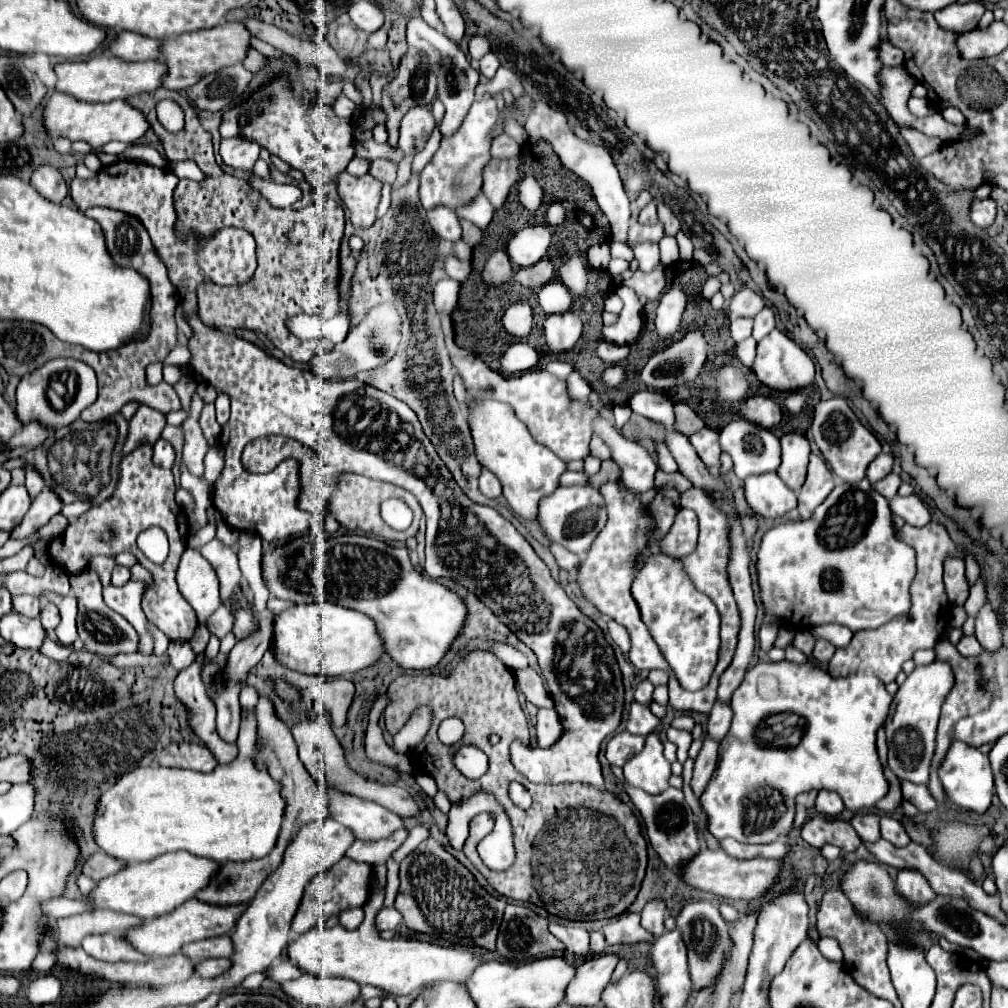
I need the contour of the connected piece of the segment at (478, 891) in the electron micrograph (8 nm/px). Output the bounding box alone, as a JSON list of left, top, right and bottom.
[394,838,506,950]

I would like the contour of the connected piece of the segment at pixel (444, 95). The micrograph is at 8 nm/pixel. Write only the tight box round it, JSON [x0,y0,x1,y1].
[406,16,480,136]

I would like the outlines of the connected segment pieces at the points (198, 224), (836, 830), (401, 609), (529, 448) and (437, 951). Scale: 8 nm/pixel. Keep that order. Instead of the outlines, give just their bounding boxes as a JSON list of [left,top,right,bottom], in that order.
[[130,88,344,362],[802,814,862,852],[342,536,468,668],[468,400,566,522],[288,894,484,996]]

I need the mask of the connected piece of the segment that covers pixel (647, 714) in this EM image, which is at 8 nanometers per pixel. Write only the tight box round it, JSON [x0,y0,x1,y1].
[626,700,660,736]

